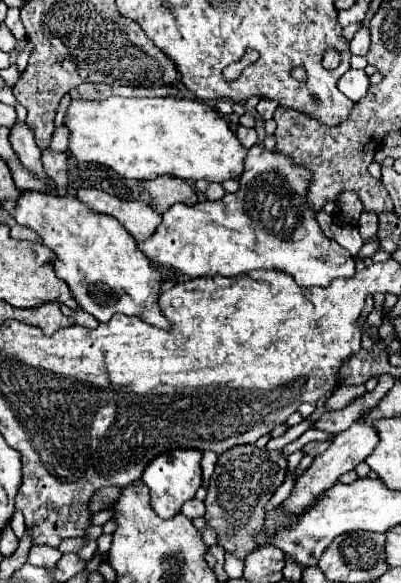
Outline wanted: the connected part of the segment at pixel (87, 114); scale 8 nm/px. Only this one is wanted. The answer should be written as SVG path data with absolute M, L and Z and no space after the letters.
M112 96L106 100L90 102L76 100L68 108L66 126L70 128L70 154L80 162L98 162L122 178L134 180L152 180L156 176L174 176L180 180L208 180L224 182L230 178L240 178L244 170L246 148L240 144L238 136L230 130L228 120L210 108L202 100L188 98L122 98Z

